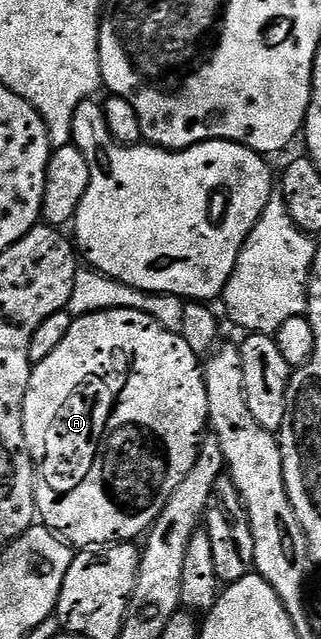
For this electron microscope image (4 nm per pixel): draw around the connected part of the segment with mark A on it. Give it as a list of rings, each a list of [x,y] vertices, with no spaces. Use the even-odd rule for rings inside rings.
[[[118,307],[115,311],[93,311],[90,315],[81,315],[73,318],[70,333],[66,333],[65,339],[58,344],[58,349],[54,349],[50,357],[33,366],[22,409],[22,425],[28,452],[36,465],[36,473],[43,487],[36,493],[36,509],[43,526],[56,532],[65,543],[76,549],[95,549],[109,543],[139,540],[156,522],[166,501],[170,501],[170,493],[174,493],[174,489],[182,485],[182,477],[186,477],[186,473],[194,469],[194,461],[200,452],[200,440],[209,426],[208,398],[201,360],[183,335],[167,331],[157,319],[144,311]]]

